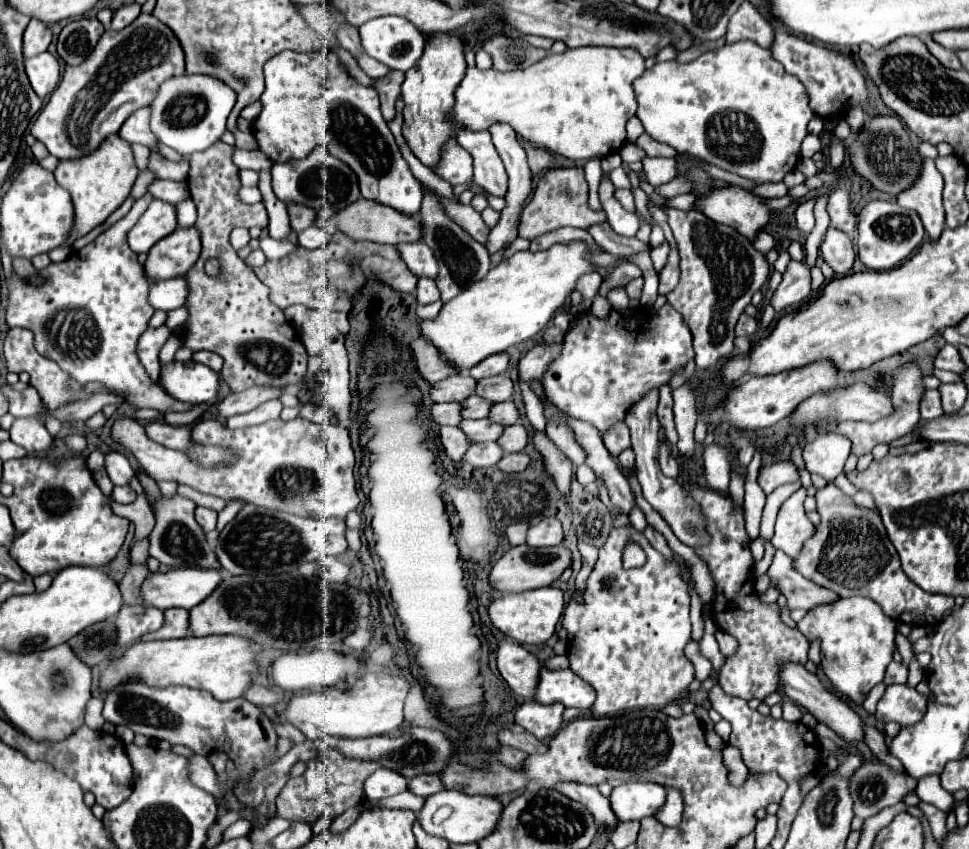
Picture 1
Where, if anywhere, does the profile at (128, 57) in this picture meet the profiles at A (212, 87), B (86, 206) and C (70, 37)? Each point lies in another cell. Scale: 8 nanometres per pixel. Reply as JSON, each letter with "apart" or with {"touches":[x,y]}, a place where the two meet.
{"A":{"touches":[162,83]},"B":{"touches":[89,153]},"C":{"touches":[91,53]}}

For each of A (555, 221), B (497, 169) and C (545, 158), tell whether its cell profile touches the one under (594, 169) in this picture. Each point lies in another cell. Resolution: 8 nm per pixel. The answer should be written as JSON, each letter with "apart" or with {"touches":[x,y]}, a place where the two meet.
{"A":{"touches":[587,191]},"B":"apart","C":"apart"}

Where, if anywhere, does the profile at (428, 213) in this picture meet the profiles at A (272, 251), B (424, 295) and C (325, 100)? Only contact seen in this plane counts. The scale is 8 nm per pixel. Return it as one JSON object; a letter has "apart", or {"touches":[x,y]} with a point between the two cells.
{"A":"apart","B":{"touches":[438,289]},"C":{"touches":[422,199]}}

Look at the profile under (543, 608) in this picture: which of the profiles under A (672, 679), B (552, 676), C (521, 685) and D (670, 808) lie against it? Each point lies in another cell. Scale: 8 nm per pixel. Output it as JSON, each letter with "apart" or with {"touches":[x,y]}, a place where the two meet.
{"A":{"touches":[561,615]},"B":"apart","C":{"touches":[515,640]},"D":"apart"}

